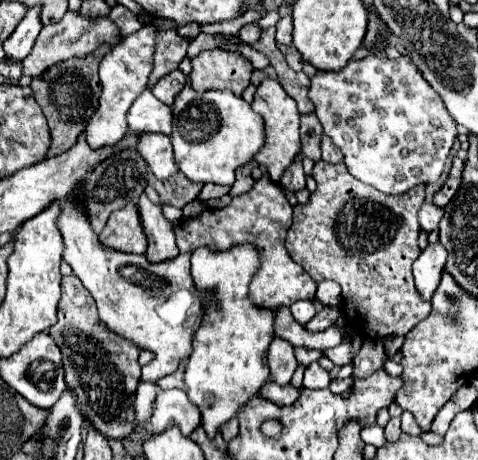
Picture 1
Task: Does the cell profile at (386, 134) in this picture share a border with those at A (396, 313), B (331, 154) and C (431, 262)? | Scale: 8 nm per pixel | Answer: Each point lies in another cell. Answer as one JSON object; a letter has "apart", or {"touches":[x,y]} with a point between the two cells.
{"A":{"touches":[375,187]},"B":{"touches":[335,145]},"C":"apart"}

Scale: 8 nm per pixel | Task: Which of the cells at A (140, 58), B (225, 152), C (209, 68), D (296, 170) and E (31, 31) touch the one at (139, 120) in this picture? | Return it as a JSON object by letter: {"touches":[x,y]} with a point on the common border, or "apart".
{"A":{"touches":[131,105]},"B":{"touches":[170,121]},"C":"apart","D":"apart","E":"apart"}

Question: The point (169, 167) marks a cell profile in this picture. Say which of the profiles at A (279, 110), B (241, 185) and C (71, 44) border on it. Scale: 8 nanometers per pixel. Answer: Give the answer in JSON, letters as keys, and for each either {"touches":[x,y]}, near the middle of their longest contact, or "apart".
{"A":"apart","B":"apart","C":"apart"}

